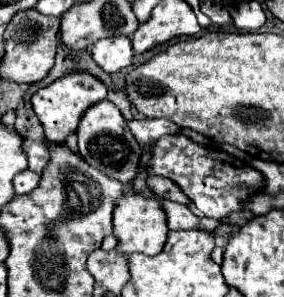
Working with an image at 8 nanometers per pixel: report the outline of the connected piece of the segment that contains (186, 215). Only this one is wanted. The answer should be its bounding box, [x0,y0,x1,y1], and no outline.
[158,199,200,229]

